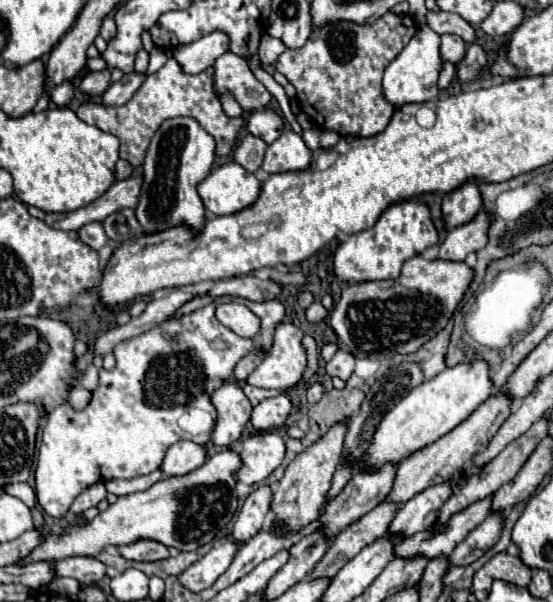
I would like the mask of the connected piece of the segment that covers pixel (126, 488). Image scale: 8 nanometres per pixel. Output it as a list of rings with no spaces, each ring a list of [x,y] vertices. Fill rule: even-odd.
[[[155,470],[153,474],[141,476],[141,478],[131,478],[131,480],[109,480],[105,482],[105,488],[109,492],[113,492],[115,496],[125,496],[125,494],[133,494],[137,490],[147,490],[149,486],[153,486],[155,482],[161,480],[161,472]]]

